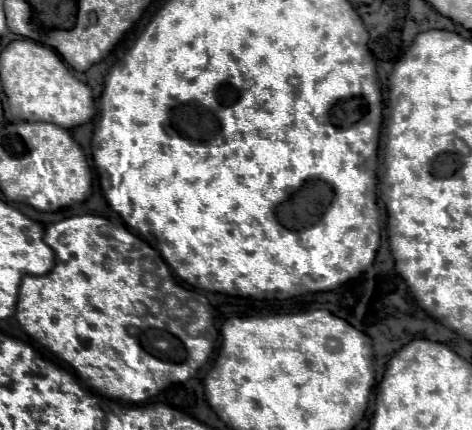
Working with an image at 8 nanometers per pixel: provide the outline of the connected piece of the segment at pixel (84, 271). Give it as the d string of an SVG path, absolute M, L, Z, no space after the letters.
M77 215L77 217L69 217L63 219L59 223L53 223L45 229L45 243L55 251L55 267L51 273L43 275L43 277L33 277L27 275L23 277L21 289L19 289L19 301L17 301L17 321L21 323L21 327L27 331L27 335L31 335L35 341L39 341L43 347L47 347L49 351L53 351L59 359L63 359L65 363L69 363L76 375L93 391L103 397L111 397L111 399L119 399L119 401L131 401L131 403L141 403L147 401L151 397L155 397L157 393L161 393L161 389L167 389L173 383L183 383L189 377L193 377L199 367L205 365L205 361L209 359L215 341L219 337L217 329L215 329L215 321L213 321L213 313L211 313L211 305L207 301L207 297L199 291L191 291L185 285L177 285L177 279L171 279L173 273L169 269L169 265L163 261L163 257L159 255L159 251L155 251L149 243L145 243L141 237L135 237L129 229L119 229L113 227L105 217L99 215Z

